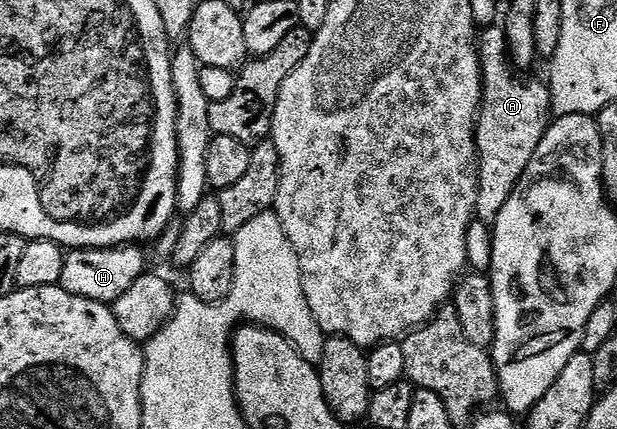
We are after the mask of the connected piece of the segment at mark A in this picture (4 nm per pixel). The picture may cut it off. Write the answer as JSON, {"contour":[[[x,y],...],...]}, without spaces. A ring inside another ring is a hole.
{"contour":[[[500,25],[484,27],[477,43],[482,95],[477,117],[478,188],[475,216],[491,228],[549,129],[553,116],[552,98],[546,83],[517,78],[521,76],[516,74],[509,59],[506,34]]]}

